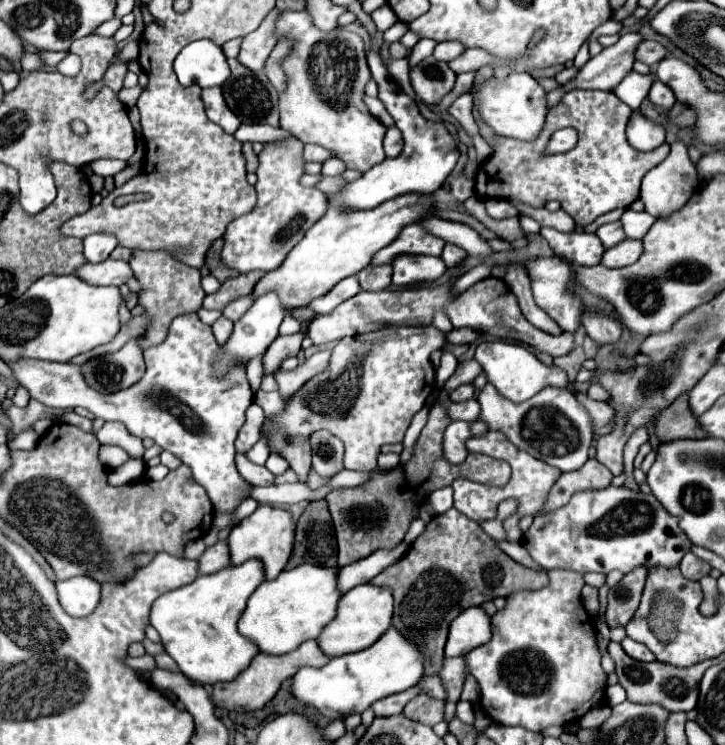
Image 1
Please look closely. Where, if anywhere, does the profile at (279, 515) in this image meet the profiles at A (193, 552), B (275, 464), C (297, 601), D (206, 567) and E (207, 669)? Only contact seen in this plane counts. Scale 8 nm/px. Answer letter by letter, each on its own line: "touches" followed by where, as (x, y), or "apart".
A: apart
B: apart
C: touches (276, 577)
D: touches (228, 552)
E: touches (253, 559)

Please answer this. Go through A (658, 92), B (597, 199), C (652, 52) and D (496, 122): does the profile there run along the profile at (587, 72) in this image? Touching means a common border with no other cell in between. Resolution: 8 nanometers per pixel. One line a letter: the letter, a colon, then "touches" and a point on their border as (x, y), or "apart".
A: apart
B: touches (581, 89)
C: touches (636, 49)
D: touches (547, 100)

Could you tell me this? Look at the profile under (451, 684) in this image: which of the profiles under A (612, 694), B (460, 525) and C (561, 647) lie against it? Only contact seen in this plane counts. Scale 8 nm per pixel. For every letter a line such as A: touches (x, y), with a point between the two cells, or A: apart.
A: apart
B: touches (440, 667)
C: touches (466, 664)

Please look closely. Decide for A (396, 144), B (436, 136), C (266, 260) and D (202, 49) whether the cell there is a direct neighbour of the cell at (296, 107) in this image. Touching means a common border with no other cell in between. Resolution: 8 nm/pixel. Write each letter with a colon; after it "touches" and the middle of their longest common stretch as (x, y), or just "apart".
A: touches (382, 143)
B: touches (368, 65)
C: touches (298, 139)
D: apart

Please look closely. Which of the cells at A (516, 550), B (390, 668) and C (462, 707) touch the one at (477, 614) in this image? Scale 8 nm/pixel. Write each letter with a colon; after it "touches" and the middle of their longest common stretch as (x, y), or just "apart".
A: apart
B: apart
C: apart

